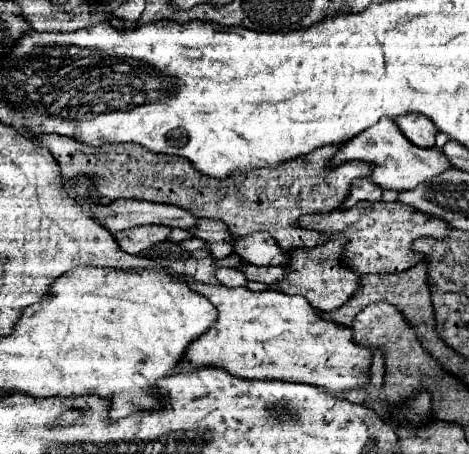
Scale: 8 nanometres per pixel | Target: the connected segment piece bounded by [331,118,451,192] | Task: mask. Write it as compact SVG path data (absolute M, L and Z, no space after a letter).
M381 118L377 124L373 124L373 128L367 128L365 132L353 136L351 140L339 144L337 152L331 158L331 166L339 166L343 162L367 162L373 166L373 172L369 174L369 178L373 178L373 182L381 188L387 190L411 190L417 184L439 176L441 172L445 172L447 168L451 168L447 156L439 150L439 148L419 148L415 144L411 144L403 132L397 128L397 124L389 118Z

